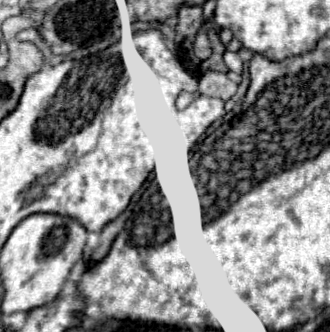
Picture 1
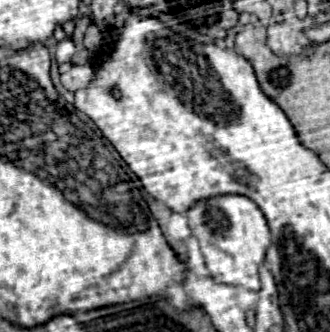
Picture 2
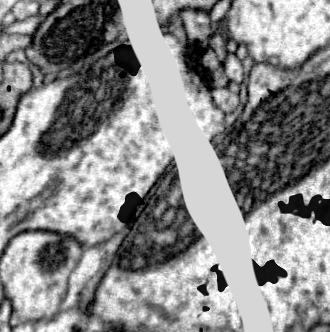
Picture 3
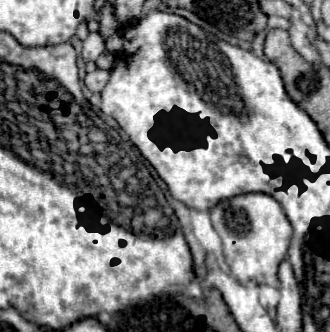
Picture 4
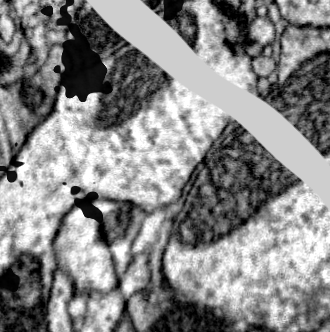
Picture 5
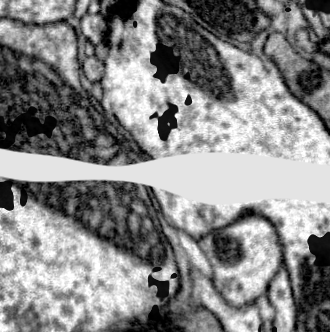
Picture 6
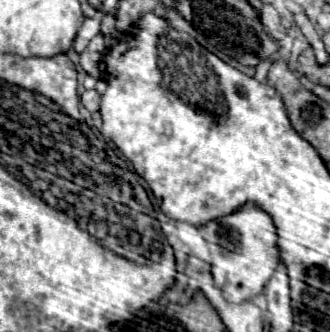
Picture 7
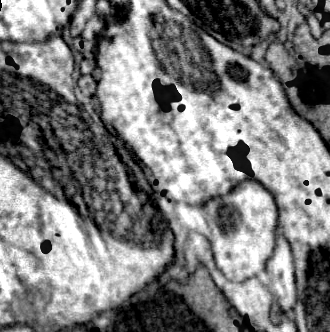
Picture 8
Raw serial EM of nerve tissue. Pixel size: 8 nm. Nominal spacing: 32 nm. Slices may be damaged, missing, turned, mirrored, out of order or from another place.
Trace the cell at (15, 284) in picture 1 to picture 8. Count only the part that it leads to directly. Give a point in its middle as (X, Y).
(244, 226)

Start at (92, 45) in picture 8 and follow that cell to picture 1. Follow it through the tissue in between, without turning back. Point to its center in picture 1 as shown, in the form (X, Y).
(232, 60)

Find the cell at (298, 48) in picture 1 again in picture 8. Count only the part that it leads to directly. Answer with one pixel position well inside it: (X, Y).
(28, 4)

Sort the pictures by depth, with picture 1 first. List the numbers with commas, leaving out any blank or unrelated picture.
1, 2, 3, 4, 5, 6, 7, 8

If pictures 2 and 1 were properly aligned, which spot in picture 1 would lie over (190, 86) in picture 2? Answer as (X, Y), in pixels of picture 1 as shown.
(83, 102)

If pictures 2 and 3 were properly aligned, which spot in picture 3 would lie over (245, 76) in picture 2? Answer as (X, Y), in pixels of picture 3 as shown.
(27, 112)

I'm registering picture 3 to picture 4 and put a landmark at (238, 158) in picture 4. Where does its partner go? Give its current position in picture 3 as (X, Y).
(54, 191)

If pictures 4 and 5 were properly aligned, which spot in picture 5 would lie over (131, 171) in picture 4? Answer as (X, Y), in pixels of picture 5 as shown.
(215, 176)

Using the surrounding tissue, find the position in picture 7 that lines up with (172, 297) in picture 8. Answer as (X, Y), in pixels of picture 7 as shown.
(167, 314)

